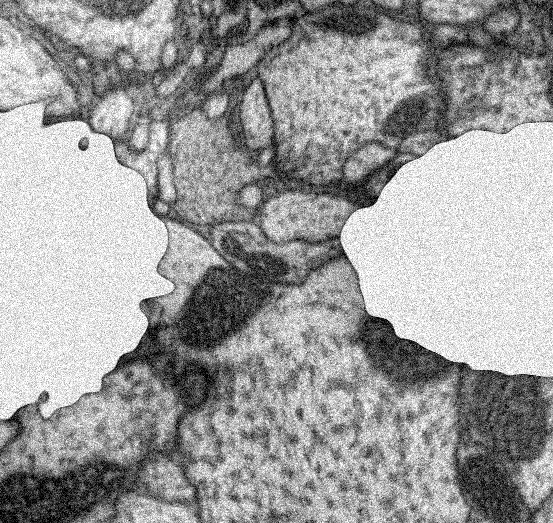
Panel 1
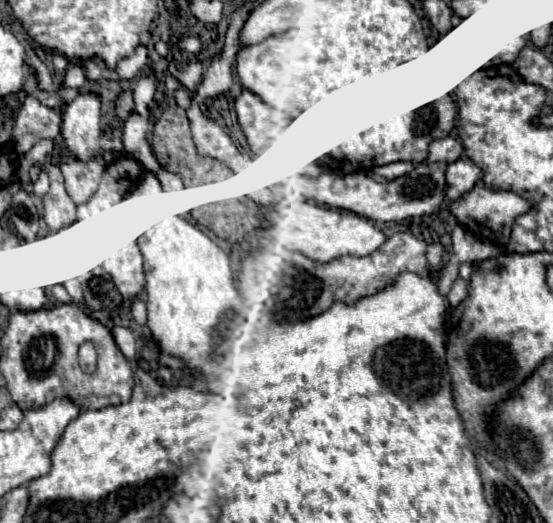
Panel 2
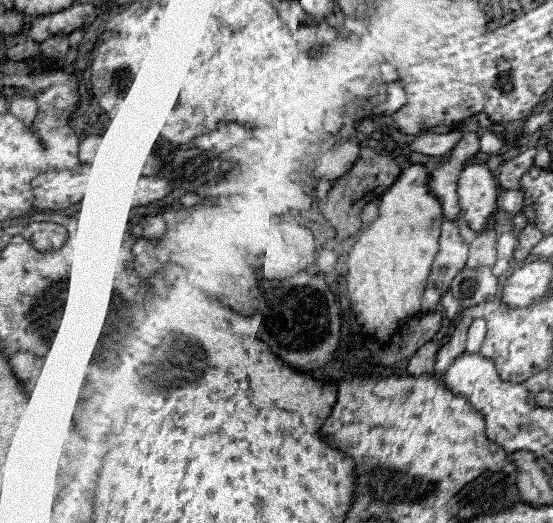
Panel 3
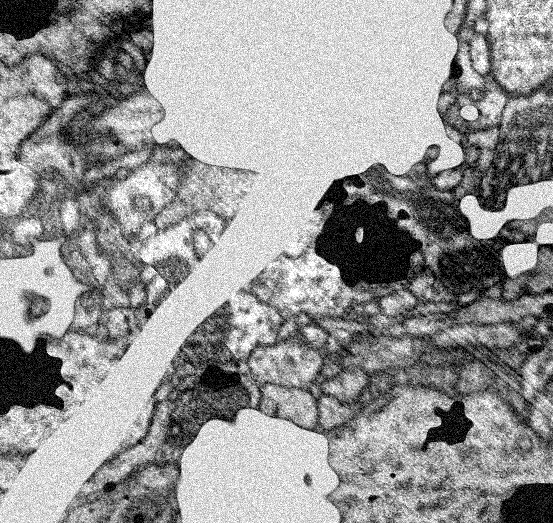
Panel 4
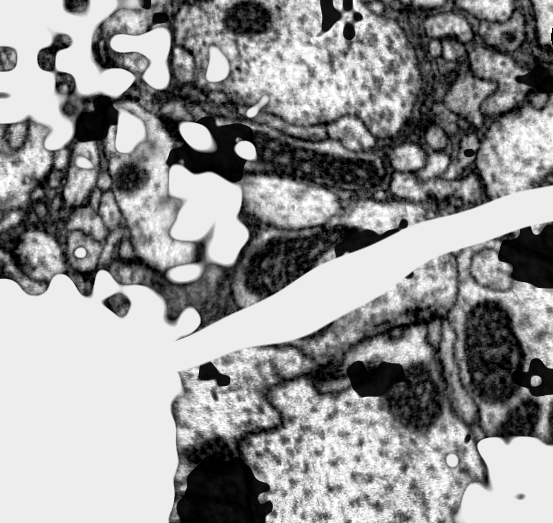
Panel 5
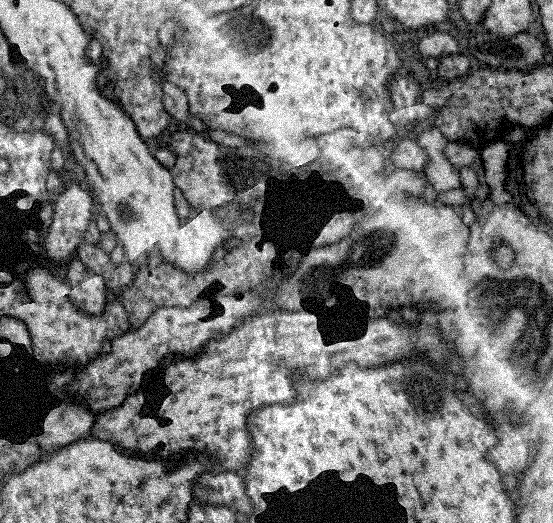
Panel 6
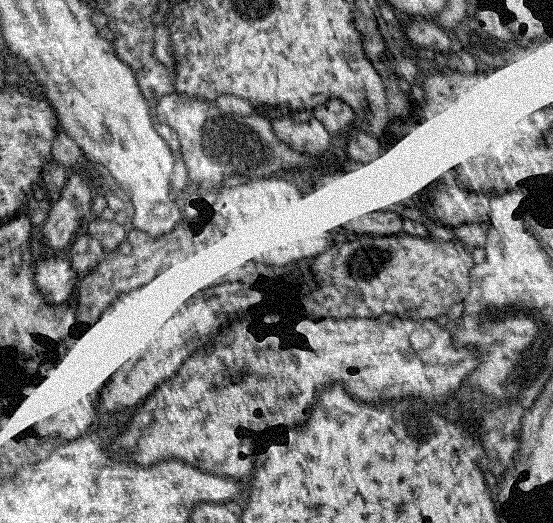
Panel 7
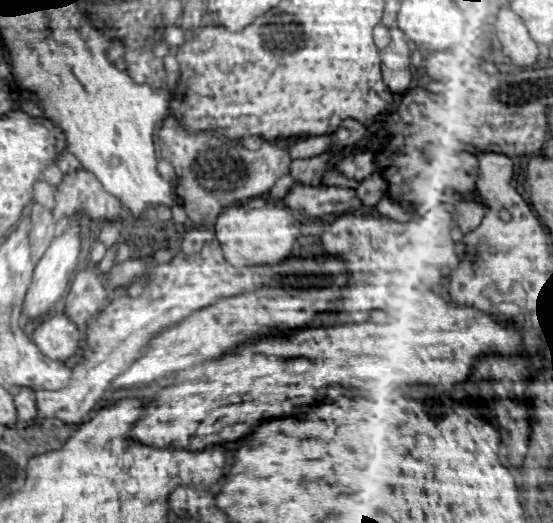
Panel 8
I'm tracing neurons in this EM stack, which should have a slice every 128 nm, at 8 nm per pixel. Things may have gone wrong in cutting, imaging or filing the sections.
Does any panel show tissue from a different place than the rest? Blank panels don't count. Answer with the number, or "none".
4

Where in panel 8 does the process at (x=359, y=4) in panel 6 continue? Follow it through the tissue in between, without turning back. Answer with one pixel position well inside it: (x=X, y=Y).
(x=382, y=36)

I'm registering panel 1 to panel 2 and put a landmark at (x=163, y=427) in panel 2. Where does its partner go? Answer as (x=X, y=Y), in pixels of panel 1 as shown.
(x=155, y=389)

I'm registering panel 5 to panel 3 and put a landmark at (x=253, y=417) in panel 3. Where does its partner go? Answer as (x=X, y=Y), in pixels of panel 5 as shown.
(x=331, y=418)

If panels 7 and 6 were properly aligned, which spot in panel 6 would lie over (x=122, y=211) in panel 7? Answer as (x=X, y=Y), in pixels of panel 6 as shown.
(x=120, y=243)

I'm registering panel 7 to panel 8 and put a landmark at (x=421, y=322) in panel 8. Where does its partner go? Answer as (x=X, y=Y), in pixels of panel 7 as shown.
(x=428, y=344)

